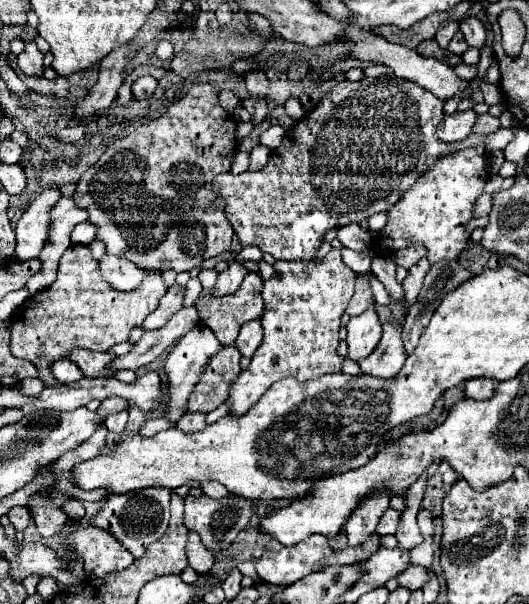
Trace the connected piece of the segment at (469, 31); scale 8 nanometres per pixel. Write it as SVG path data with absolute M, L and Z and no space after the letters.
M469 16L461 22L461 32L469 46L481 48L485 44L485 28L477 16Z

